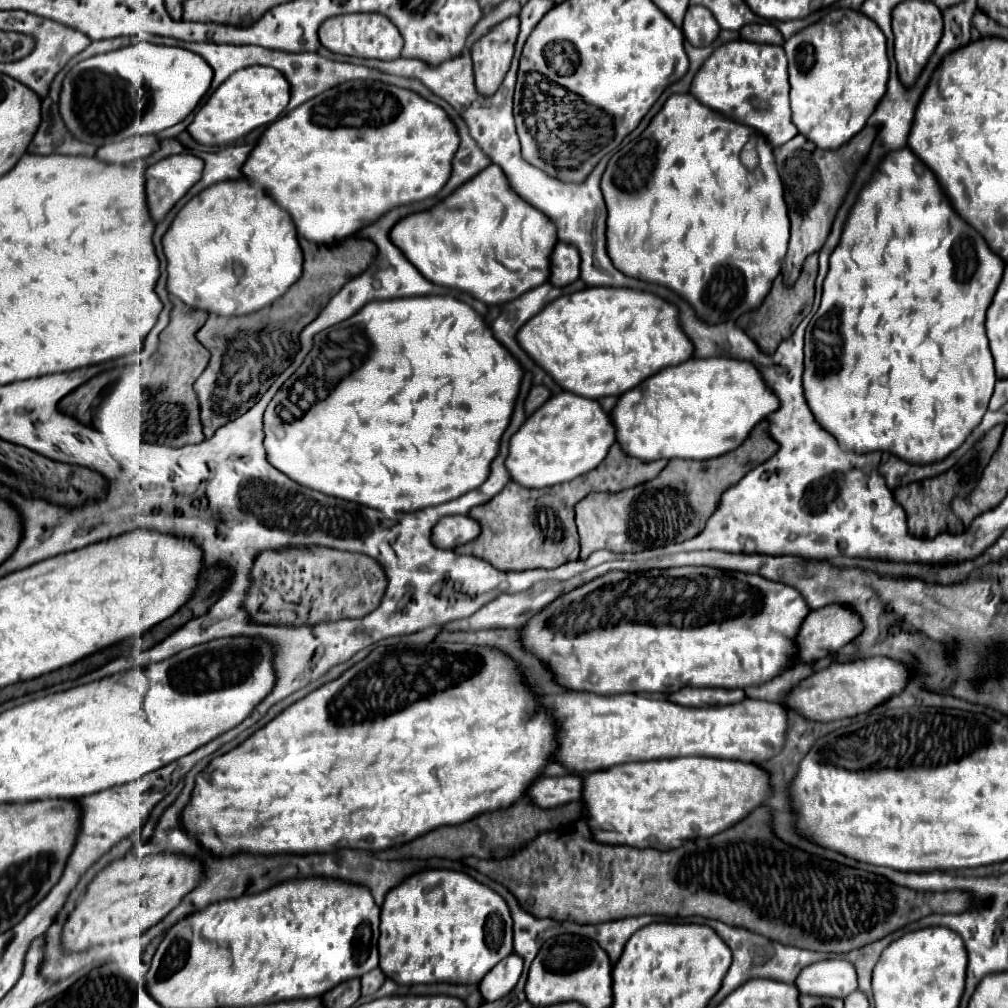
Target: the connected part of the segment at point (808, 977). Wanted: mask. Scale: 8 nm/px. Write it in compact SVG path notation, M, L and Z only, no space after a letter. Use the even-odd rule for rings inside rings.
M829 959L805 967L795 985L799 993L845 999L857 989L857 973L847 959Z

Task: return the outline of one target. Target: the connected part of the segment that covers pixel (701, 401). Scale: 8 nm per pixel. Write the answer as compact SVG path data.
M709 357L689 359L645 379L639 387L619 397L611 419L615 419L615 431L619 435L617 441L623 443L623 451L631 451L637 459L711 459L737 449L749 437L753 427L777 409L779 399L755 365L731 357Z

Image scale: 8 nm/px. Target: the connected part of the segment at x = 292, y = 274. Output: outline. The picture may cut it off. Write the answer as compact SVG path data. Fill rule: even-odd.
M229 179L207 187L189 199L163 237L163 251L167 257L167 289L191 307L201 307L217 315L247 315L271 305L281 297L299 277L303 253L297 241L297 229L291 215L275 205L249 179Z

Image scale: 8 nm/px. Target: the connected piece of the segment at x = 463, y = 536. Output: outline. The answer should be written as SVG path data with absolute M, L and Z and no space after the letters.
M467 515L443 517L433 527L433 543L441 549L455 549L461 543L473 541L479 533L481 533L479 523Z

